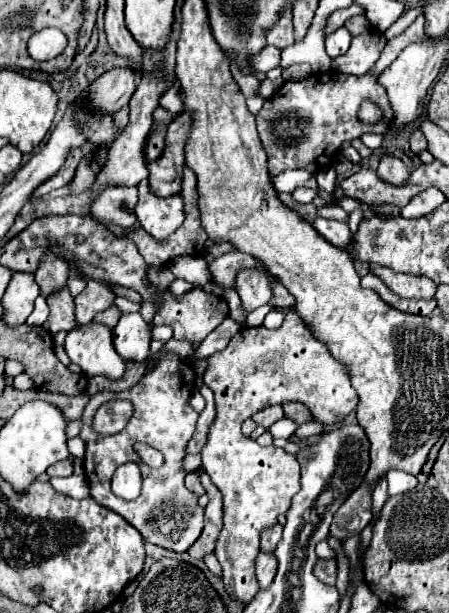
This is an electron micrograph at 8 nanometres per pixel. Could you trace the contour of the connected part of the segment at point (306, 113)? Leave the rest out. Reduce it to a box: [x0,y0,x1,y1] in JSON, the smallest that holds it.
[257,16,425,176]

